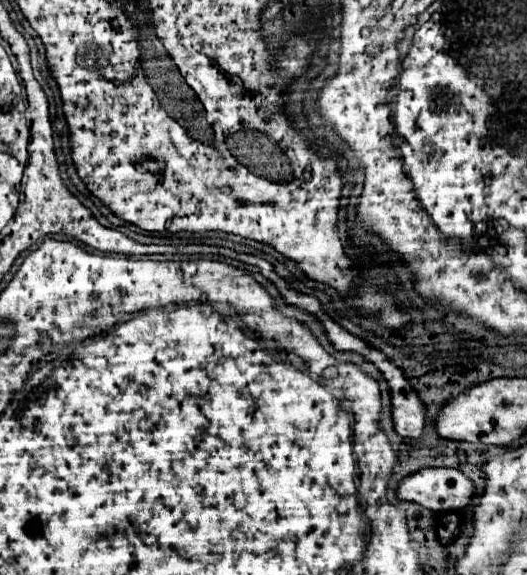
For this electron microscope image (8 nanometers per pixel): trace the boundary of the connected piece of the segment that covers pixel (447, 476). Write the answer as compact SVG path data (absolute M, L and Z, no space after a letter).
M423 468L397 486L401 500L419 502L439 514L467 508L473 494L473 482L455 468Z

